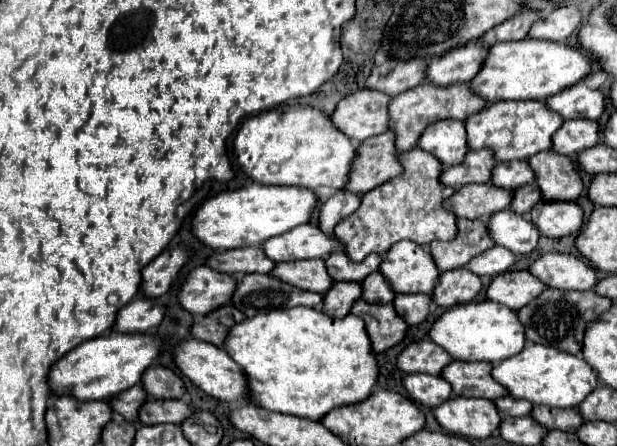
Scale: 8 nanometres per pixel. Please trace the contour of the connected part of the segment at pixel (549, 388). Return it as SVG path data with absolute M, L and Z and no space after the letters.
M542 344L526 346L522 354L496 364L492 374L494 380L506 386L514 398L524 398L536 406L544 404L552 408L576 408L598 386L598 374L590 364L586 364L586 360Z

